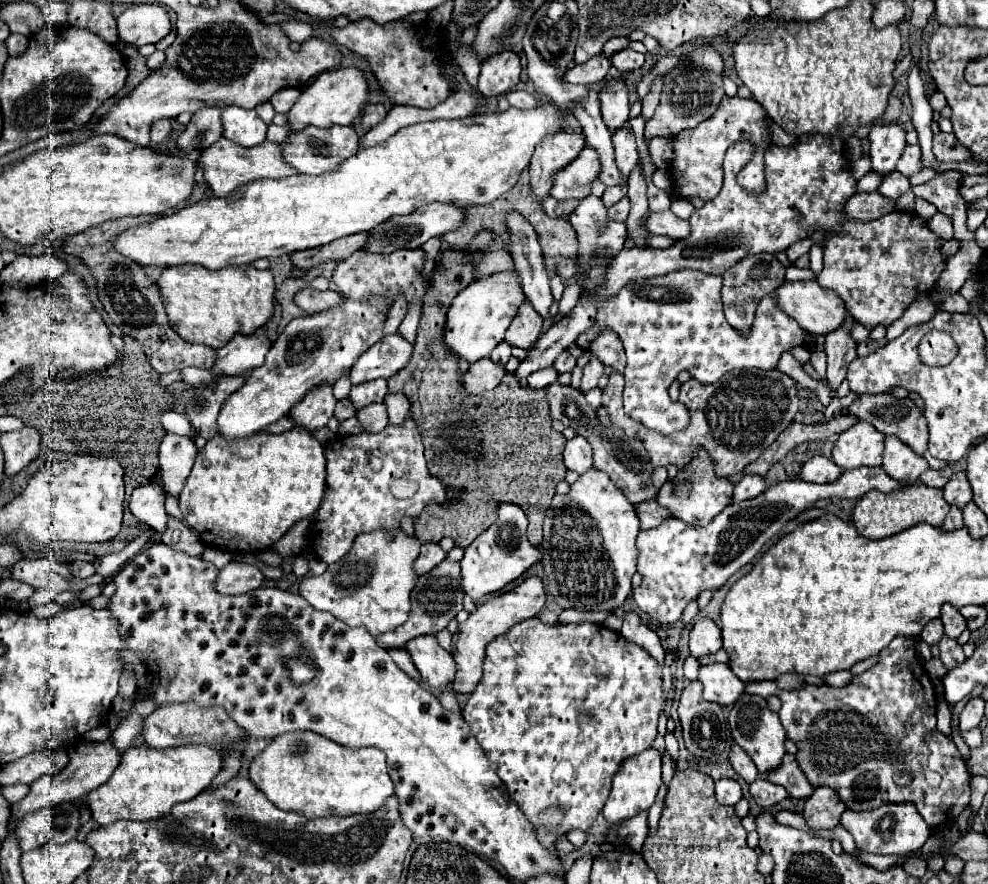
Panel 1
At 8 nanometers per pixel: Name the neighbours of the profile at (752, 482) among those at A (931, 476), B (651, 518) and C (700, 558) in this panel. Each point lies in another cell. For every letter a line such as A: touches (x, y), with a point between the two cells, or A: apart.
A: apart
B: apart
C: touches (748, 499)

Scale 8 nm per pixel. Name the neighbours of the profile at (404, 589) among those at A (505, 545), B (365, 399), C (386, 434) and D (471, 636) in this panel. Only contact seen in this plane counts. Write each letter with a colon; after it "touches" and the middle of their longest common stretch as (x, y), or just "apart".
A: apart
B: apart
C: touches (357, 535)
D: apart

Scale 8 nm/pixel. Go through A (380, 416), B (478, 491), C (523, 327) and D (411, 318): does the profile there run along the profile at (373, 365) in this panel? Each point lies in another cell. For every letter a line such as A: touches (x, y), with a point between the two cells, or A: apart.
A: apart
B: touches (405, 365)
C: apart
D: touches (405, 337)

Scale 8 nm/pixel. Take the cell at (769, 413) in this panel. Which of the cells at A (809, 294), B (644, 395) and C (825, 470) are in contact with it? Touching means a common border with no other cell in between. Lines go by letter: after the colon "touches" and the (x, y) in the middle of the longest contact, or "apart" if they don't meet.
A: apart
B: touches (646, 426)
C: apart

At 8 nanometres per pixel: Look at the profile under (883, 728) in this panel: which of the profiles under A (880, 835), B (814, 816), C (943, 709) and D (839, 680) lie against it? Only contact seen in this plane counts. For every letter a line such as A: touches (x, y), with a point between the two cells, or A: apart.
A: touches (896, 803)
B: touches (835, 792)
C: touches (936, 724)
D: touches (841, 686)

